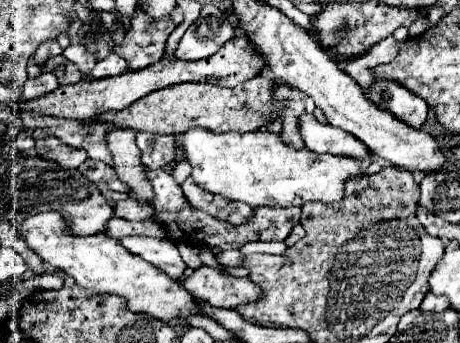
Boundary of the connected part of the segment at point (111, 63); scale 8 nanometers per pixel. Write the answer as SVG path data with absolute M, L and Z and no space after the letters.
M109 53L105 59L97 61L97 65L93 67L93 71L89 73L93 79L101 79L101 77L115 77L127 71L127 63L123 61L123 57Z

